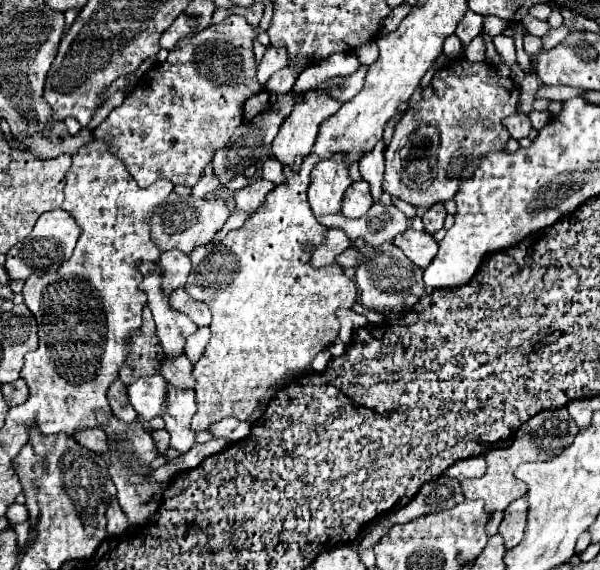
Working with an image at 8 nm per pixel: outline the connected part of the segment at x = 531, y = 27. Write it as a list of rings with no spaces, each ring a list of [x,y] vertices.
[[[524,16],[524,20],[522,20],[522,24],[524,24],[524,28],[526,28],[526,32],[528,34],[534,34],[534,36],[546,36],[548,34],[548,30],[550,30],[550,26],[548,26],[548,22],[544,22],[544,20],[538,20],[538,18],[534,18],[534,16]]]

